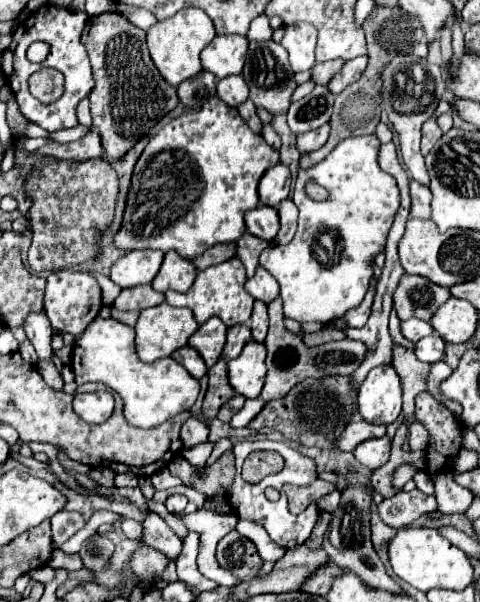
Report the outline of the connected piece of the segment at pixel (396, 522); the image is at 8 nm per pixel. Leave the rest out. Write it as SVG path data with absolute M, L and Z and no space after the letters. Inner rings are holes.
M418 489L406 493L400 491L390 499L384 499L378 505L378 515L380 519L396 529L402 529L404 525L412 523L416 517L420 517L422 513L432 513L436 511L436 497L434 495L426 495Z

